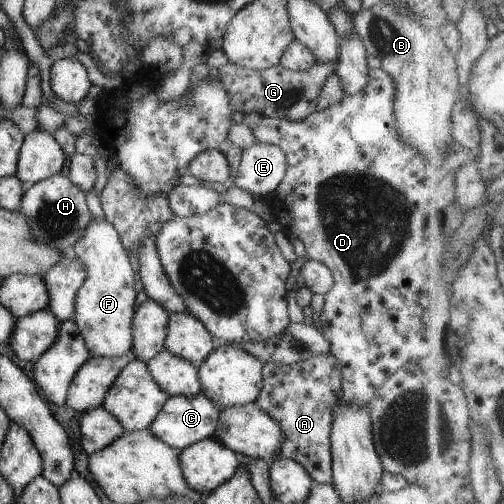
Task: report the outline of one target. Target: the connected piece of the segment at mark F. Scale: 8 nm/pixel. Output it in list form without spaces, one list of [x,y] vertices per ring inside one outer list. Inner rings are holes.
[[[105,217],[93,218],[91,223],[86,225],[84,234],[74,243],[70,252],[83,260],[87,268],[86,278],[75,294],[75,309],[72,318],[76,321],[90,354],[98,357],[125,355],[132,349],[132,323],[136,310],[137,293],[134,289],[136,276],[134,276],[128,252],[122,244],[118,231]]]

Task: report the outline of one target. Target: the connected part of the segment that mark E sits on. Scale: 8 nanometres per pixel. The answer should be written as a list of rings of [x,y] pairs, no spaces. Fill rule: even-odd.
[[[257,140],[252,146],[243,149],[238,172],[229,183],[253,195],[265,198],[268,192],[278,188],[287,171],[287,166],[286,153],[278,145],[263,143]]]

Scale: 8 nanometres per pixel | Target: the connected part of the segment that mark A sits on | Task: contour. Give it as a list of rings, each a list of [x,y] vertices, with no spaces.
[[[328,351],[289,365],[265,362],[262,374],[263,385],[253,403],[278,422],[282,429],[278,456],[300,463],[314,482],[333,486],[331,430],[333,410],[342,392],[338,359]]]

